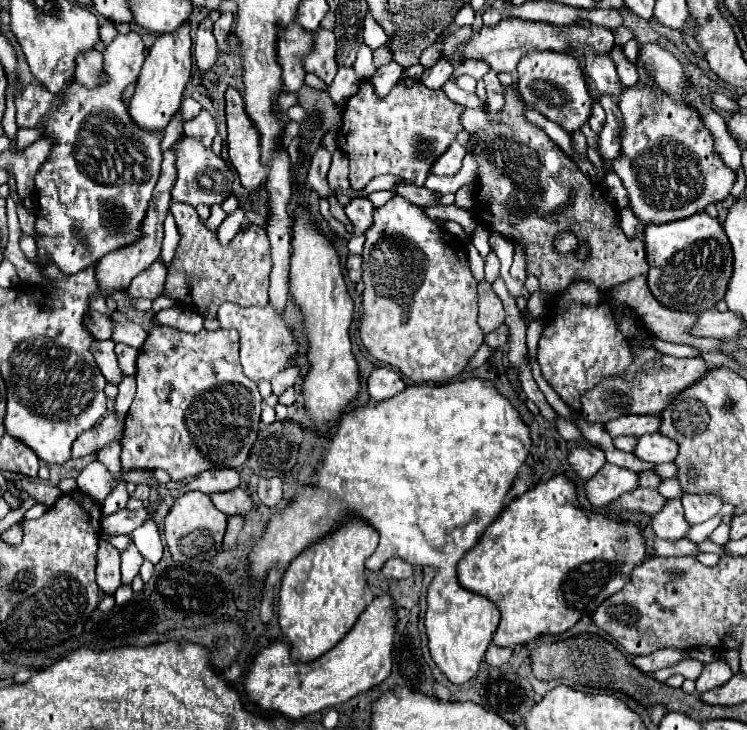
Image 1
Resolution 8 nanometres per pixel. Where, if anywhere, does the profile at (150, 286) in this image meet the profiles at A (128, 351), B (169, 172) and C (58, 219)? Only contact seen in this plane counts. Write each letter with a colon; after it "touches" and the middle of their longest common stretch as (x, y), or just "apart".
A: apart
B: touches (141, 271)
C: apart

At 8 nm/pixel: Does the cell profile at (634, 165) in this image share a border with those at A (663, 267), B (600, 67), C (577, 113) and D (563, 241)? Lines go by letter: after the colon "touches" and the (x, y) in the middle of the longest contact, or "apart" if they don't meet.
A: touches (676, 219)
B: touches (621, 95)
C: apart
D: apart

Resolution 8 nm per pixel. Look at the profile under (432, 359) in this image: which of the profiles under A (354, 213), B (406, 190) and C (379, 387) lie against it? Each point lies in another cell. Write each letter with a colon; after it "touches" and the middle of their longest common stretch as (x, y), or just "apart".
A: touches (372, 222)
B: touches (408, 201)
C: touches (395, 370)

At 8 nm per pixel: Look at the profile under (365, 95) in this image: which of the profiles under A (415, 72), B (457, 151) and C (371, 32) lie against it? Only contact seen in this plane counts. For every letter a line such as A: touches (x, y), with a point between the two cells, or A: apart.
A: touches (411, 83)
B: touches (440, 155)
C: apart

